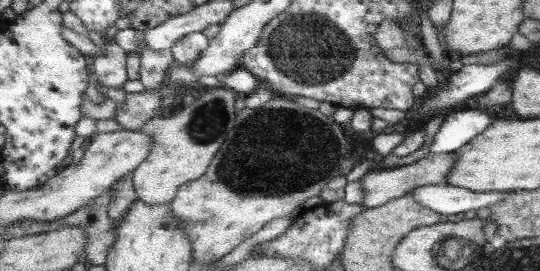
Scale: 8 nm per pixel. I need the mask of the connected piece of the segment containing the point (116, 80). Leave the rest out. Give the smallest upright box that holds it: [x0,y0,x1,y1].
[93,39,129,88]

